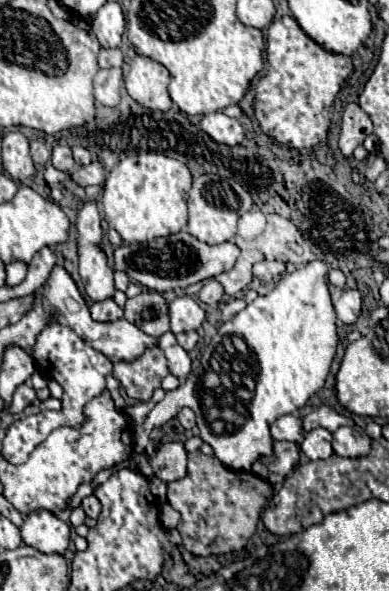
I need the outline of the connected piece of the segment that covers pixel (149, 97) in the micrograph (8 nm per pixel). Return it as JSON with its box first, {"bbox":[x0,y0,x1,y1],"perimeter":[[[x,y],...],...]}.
{"bbox":[125,55,173,111],"perimeter":[[[137,55],[131,61],[131,71],[125,77],[127,93],[141,105],[153,111],[169,111],[173,101],[167,93],[169,71],[149,57]]]}

